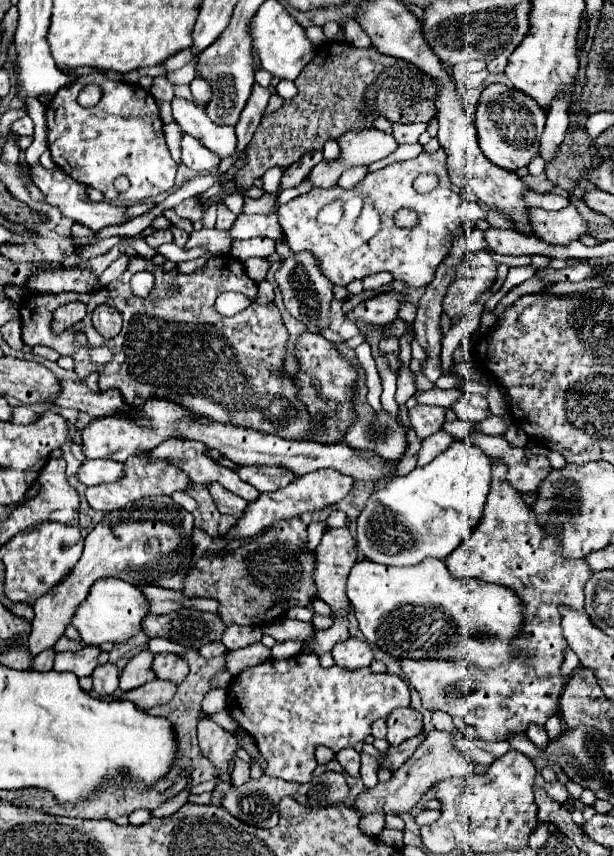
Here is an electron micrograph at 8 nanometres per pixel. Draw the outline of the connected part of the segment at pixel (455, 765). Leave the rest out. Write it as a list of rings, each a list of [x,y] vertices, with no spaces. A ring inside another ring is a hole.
[[[434,730],[426,742],[412,754],[412,758],[408,762],[404,762],[388,782],[378,784],[372,790],[364,790],[356,800],[354,800],[354,810],[358,814],[372,814],[372,812],[382,812],[382,814],[402,814],[402,812],[410,812],[420,800],[422,796],[440,780],[446,778],[454,778],[454,776],[470,776],[474,764],[468,756],[462,756],[454,746],[452,740],[446,732]]]

